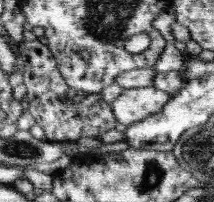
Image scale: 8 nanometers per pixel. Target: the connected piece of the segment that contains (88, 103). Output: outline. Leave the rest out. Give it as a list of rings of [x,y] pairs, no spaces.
[[[22,40],[18,44],[20,59],[24,63],[23,85],[25,99],[34,121],[44,130],[50,142],[76,142],[78,137],[99,137],[101,133],[114,129],[118,121],[111,104],[101,94],[89,94],[70,87],[62,77],[58,64],[47,45],[38,40]]]

